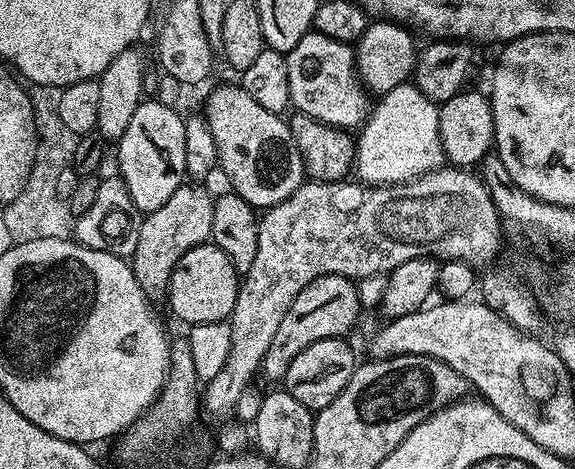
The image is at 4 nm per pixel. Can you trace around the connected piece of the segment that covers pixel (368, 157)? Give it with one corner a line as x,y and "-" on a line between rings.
416,82
400,83
395,89
384,92
380,96
381,104
376,104
364,127
360,130
361,140
355,143
356,178
362,184
371,187
389,187
390,185
405,185
416,181
426,173
444,168
447,160
445,149
441,144
441,109
432,99
426,97

